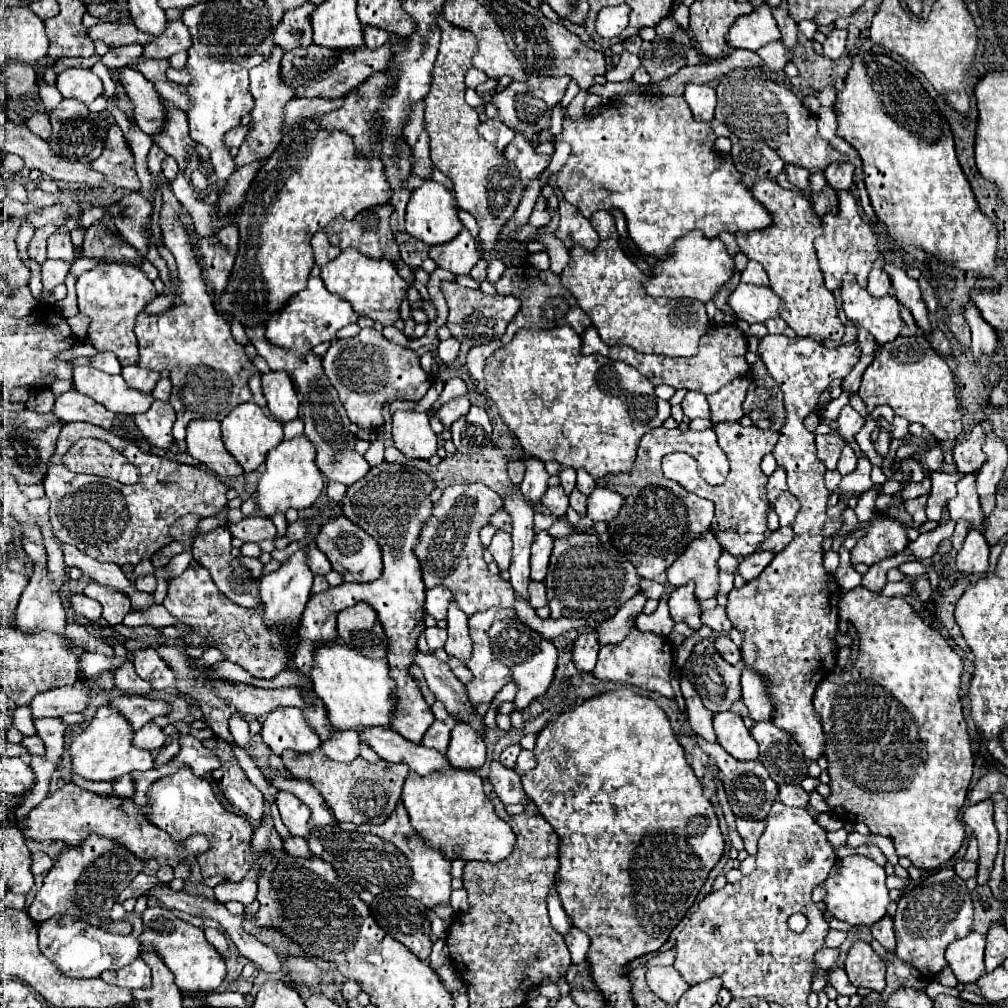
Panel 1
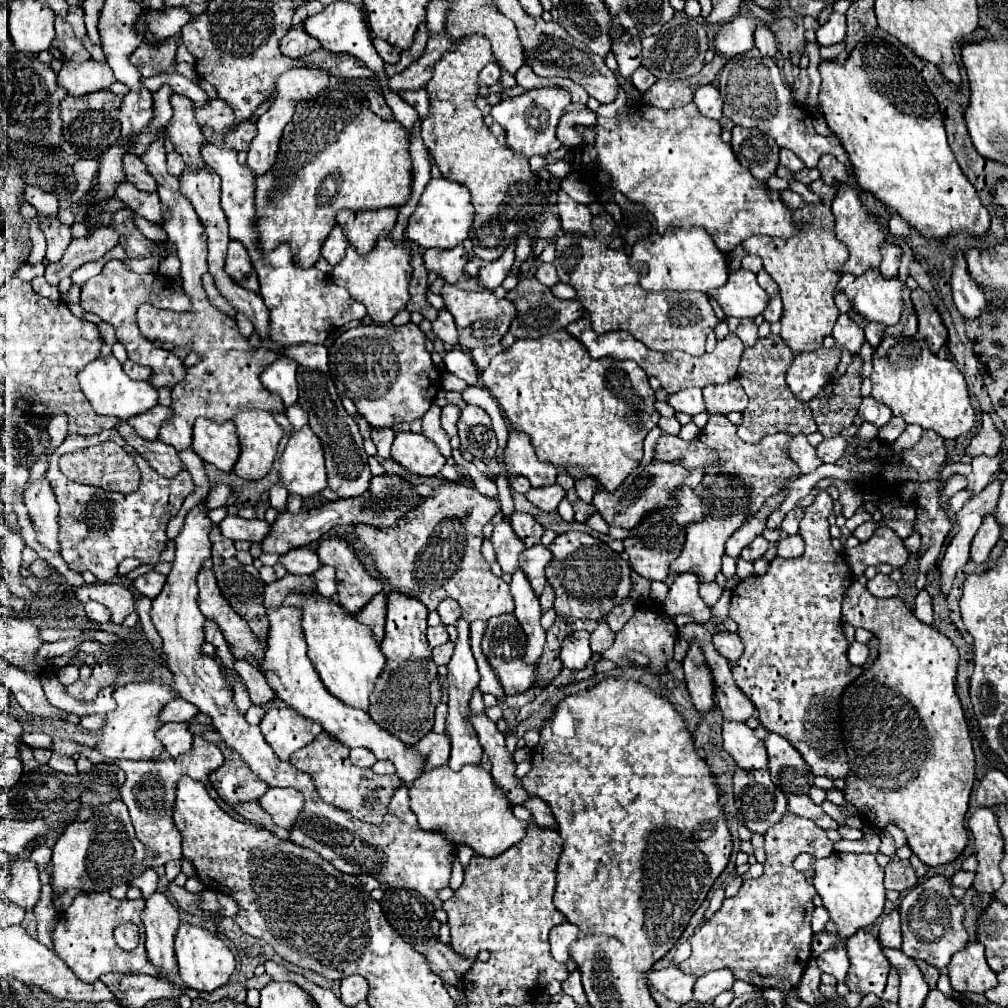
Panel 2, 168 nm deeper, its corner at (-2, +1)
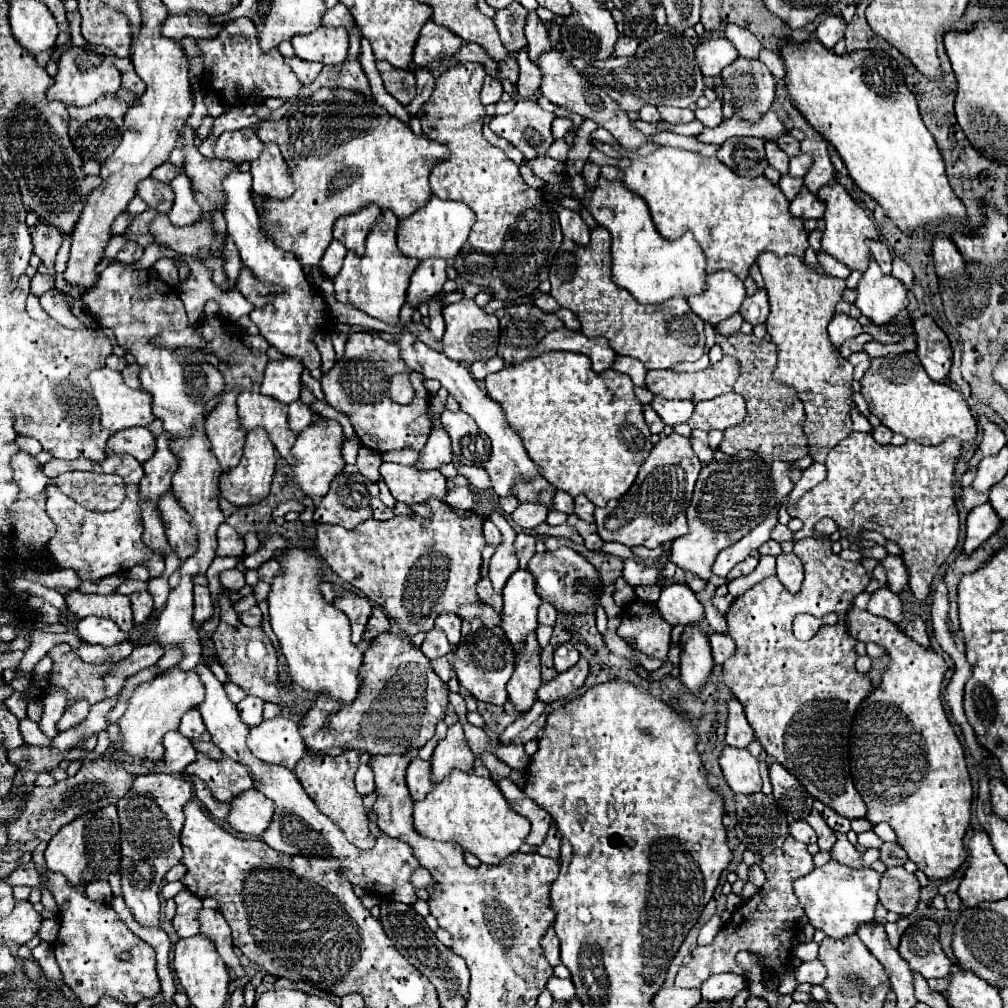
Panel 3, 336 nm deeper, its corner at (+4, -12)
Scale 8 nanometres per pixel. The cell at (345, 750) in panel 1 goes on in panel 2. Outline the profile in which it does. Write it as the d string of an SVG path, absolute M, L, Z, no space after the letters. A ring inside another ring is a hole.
M351 749L349 751L349 759L357 767L371 767L377 761L373 757L373 753L369 753L369 749Z

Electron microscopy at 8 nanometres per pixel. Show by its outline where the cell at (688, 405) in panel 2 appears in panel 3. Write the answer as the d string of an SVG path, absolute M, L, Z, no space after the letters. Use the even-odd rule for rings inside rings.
M655 396L651 408L661 416L661 420L669 426L683 424L691 418L695 404L691 400L667 400L663 396Z

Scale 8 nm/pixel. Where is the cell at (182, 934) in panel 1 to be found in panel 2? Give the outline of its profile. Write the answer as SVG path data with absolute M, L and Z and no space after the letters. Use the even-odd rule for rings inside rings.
M183 923L175 933L175 953L179 961L179 975L183 983L197 991L213 991L221 985L225 985L235 971L235 957L229 951L229 947L215 935L209 933L203 927L195 927L189 923Z

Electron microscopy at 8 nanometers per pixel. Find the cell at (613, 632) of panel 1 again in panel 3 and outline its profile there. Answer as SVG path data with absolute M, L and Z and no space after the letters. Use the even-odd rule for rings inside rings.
M581 658L577 662L577 666L573 666L571 670L565 670L561 674L557 674L553 680L549 680L547 684L543 684L539 688L539 694L537 698L545 704L551 704L559 698L565 698L567 694L571 694L575 688L583 686L585 678L587 678L587 672L589 672L589 662L585 658Z

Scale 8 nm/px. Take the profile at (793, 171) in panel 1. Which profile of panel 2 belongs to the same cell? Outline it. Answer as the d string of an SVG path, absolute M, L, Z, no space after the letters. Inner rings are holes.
M781 149L781 151L779 151L779 157L781 157L779 163L781 163L789 173L799 173L801 169L805 169L805 163L803 163L793 151Z

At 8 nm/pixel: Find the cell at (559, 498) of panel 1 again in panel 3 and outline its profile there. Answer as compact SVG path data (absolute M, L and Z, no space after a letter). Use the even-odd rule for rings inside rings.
M527 502L527 504L519 504L519 506L517 506L517 510L511 514L511 520L513 520L519 528L523 528L523 530L533 530L533 528L537 528L539 524L545 522L547 512L549 512L549 510L543 510L543 506L535 506L535 504Z

